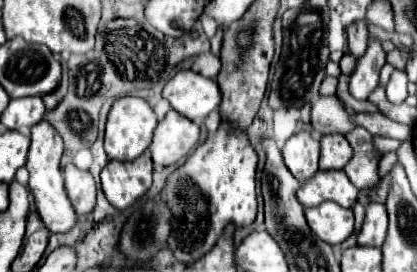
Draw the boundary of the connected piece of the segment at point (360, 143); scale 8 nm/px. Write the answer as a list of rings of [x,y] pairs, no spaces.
[[[355,126],[349,134],[345,134],[349,144],[353,146],[353,158],[347,162],[343,168],[349,180],[361,190],[375,186],[379,176],[377,176],[377,162],[379,154],[371,144],[371,134],[363,126]]]

